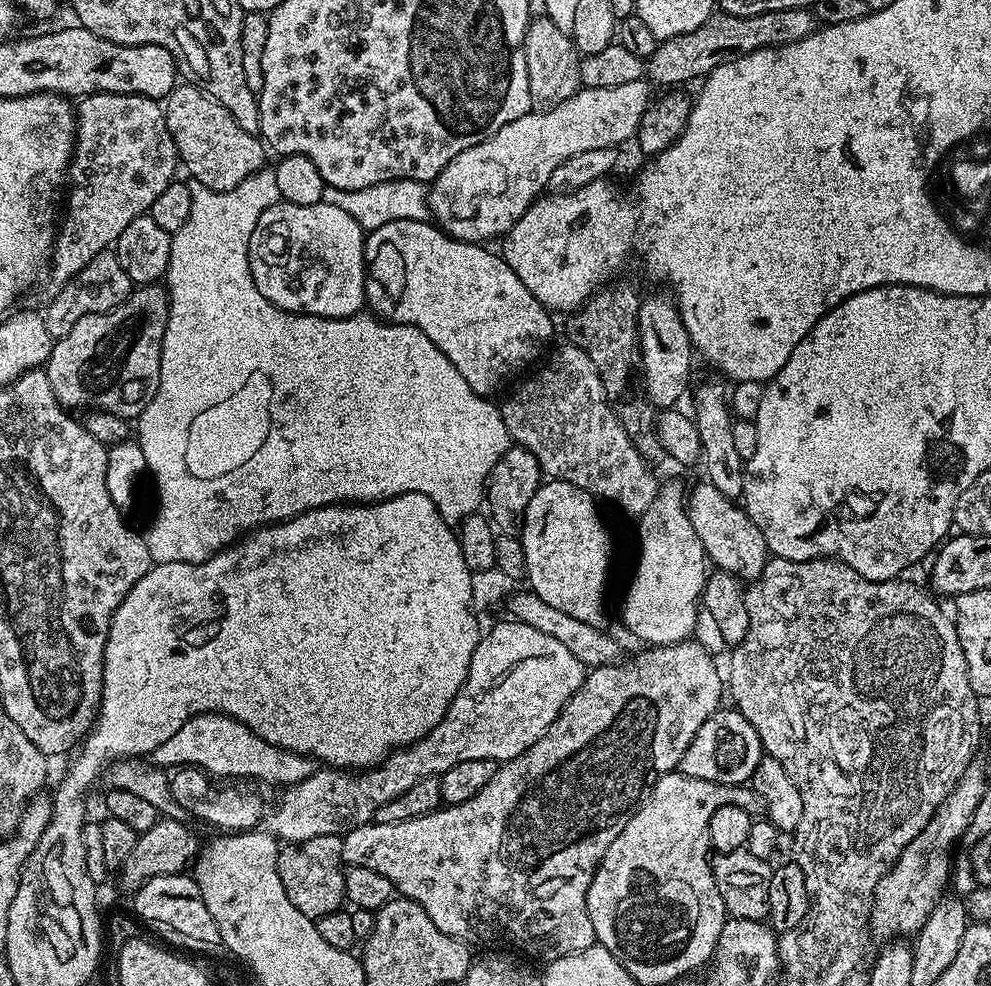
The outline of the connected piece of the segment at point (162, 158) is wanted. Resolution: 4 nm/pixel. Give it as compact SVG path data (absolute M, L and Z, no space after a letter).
M95 92L93 96L83 97L79 101L76 112L76 146L72 153L70 171L66 176L68 209L65 212L63 209L62 219L59 221L56 233L56 242L52 246L50 257L50 272L52 268L52 276L56 279L55 283L57 285L65 284L78 274L78 270L82 270L82 266L86 266L86 262L90 262L90 258L94 258L94 254L109 251L115 245L116 239L122 234L122 230L126 230L126 226L130 226L130 222L134 222L134 218L145 215L151 209L154 198L158 198L158 194L162 194L162 190L166 190L166 186L174 183L177 179L176 168L178 169L178 157L174 138L170 138L170 130L166 126L166 118L160 100L151 100L145 96L135 96L134 94L110 94L109 92Z

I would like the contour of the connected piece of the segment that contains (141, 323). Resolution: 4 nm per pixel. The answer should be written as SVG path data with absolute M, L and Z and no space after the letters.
M163 283L142 284L132 291L114 310L103 312L102 314L90 314L86 318L78 318L78 322L74 322L74 326L70 326L70 334L66 334L60 340L53 343L52 352L48 356L46 365L46 371L50 378L50 390L54 390L54 398L58 398L60 405L62 405L65 410L84 408L83 410L109 412L115 416L121 416L123 420L127 421L131 421L133 418L139 418L142 414L142 410L146 410L146 406L150 406L150 402L158 390L158 382L160 381L160 351L162 350L162 338L166 334L168 305L168 289Z

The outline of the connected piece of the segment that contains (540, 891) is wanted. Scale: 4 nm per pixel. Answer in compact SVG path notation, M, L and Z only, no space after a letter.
M695 639L679 640L676 644L663 646L648 646L643 650L645 652L637 658L636 664L617 662L591 669L585 675L582 686L570 698L570 702L566 702L558 718L554 718L550 730L546 730L546 734L542 734L542 738L538 738L538 742L534 742L534 746L530 746L522 754L512 760L503 761L497 767L494 778L490 778L490 782L486 782L486 786L482 786L482 790L478 790L474 798L461 804L441 806L422 818L410 818L406 822L373 822L345 832L342 837L342 858L345 865L357 864L366 866L366 870L378 870L378 874L386 874L393 889L408 900L418 902L418 906L422 906L422 910L430 914L430 922L434 922L434 926L438 926L442 934L450 934L450 938L463 940L469 946L505 944L508 948L517 948L536 960L547 962L562 958L566 954L581 952L595 944L594 922L590 922L586 898L597 866L602 862L606 850L610 850L614 838L622 834L626 822L634 818L636 811L652 795L652 787L667 772L679 769L680 759L686 748L690 746L699 727L721 707L720 695L725 695L726 692L721 669L719 672L712 661L715 660L713 653L706 651Z

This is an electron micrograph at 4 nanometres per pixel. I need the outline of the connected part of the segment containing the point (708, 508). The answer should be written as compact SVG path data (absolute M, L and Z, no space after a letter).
M701 482L696 484L686 496L690 526L698 533L698 538L704 547L705 557L712 560L717 569L740 577L741 581L757 580L770 559L768 543L762 538L762 530L754 526L747 512L739 503L728 500L719 493L713 484Z

